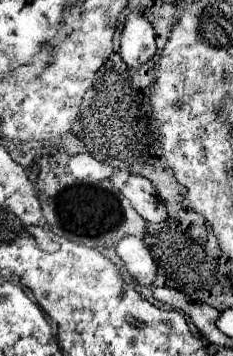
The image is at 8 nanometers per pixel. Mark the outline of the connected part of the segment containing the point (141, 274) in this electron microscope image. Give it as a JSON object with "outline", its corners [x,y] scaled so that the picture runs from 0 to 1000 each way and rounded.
{"outline":[[[532,666],[498,688],[498,711],[524,722],[541,767],[575,778],[592,801],[652,801],[670,789],[670,733],[609,671]]]}

